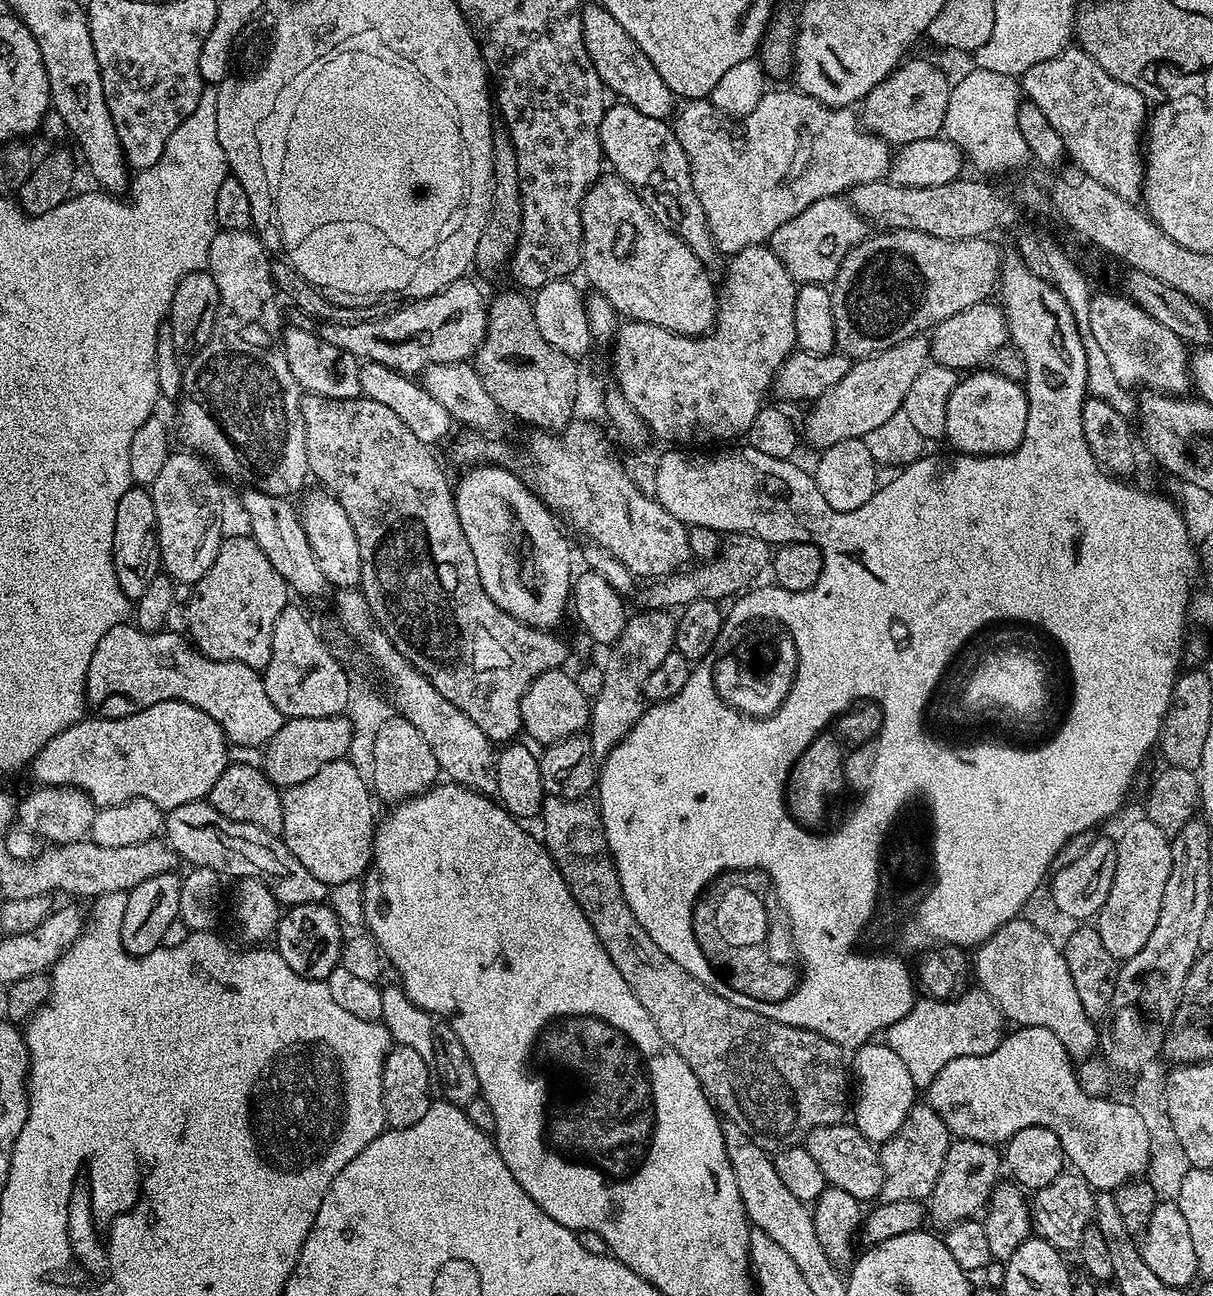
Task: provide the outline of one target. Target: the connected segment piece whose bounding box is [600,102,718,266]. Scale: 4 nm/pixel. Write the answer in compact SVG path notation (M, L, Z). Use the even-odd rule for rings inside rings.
M623 102L609 103L604 109L600 127L600 145L604 159L613 164L615 175L642 190L644 205L649 212L669 228L706 266L712 266L718 249L708 229L698 194L694 194L688 159L678 142L675 131L665 121L650 118L634 106Z

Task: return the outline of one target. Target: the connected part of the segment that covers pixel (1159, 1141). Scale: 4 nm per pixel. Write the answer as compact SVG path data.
M1159 1052L1152 1053L1144 1064L1137 1065L1133 1073L1135 1082L1132 1086L1130 1102L1142 1117L1146 1125L1146 1132L1150 1135L1150 1162L1146 1174L1156 1194L1164 1200L1174 1200L1178 1191L1182 1188L1182 1181L1189 1173L1191 1164L1186 1157L1186 1150L1174 1131L1173 1123L1170 1122L1169 1112L1166 1110L1166 1098L1164 1096L1164 1081L1166 1079L1166 1068L1162 1063Z

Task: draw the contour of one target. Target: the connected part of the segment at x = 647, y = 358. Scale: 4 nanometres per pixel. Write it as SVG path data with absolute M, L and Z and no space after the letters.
M764 244L746 246L741 252L731 253L729 260L732 261L724 272L724 281L718 284L716 323L711 332L703 336L682 336L660 326L628 320L619 325L611 345L615 387L644 419L649 433L655 439L657 436L660 440L669 440L672 446L739 441L736 439L747 434L755 422L776 371L796 348L794 314L798 285L786 266L782 266L771 247Z

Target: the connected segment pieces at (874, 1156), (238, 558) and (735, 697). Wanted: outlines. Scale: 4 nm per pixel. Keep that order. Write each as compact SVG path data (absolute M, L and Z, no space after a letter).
M848 1122L818 1126L813 1132L807 1133L806 1147L810 1157L818 1162L818 1167L825 1175L827 1183L838 1190L846 1190L846 1194L854 1194L854 1198L861 1202L875 1201L884 1190L884 1171L880 1161L877 1145L867 1140L859 1130Z
M243 535L227 537L214 566L192 585L187 635L196 651L212 660L242 662L242 666L262 670L270 662L274 618L290 603L290 589L251 535Z
M785 643L783 647L765 648L760 644L741 648L731 657L732 665L724 658L712 660L712 669L716 672L714 691L725 707L733 714L756 724L770 721L774 713L781 709L787 695L791 695L792 684L798 675L798 650Z

